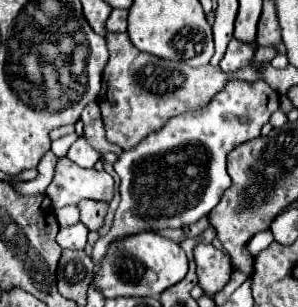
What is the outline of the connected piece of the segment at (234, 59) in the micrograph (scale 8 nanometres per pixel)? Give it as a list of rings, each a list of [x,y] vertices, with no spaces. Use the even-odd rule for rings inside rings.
[[[230,40],[228,44],[228,50],[220,62],[220,68],[226,72],[226,74],[232,74],[240,68],[254,68],[254,70],[264,70],[266,66],[270,66],[270,62],[264,62],[264,64],[258,64],[254,62],[254,52],[256,52],[258,44],[242,44],[240,40]]]

